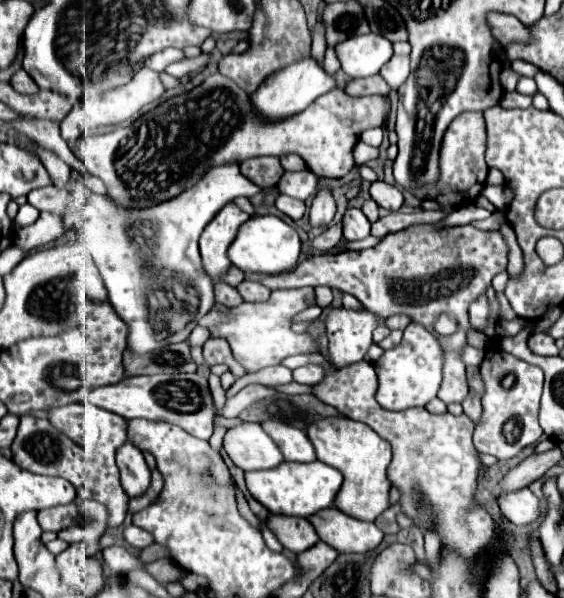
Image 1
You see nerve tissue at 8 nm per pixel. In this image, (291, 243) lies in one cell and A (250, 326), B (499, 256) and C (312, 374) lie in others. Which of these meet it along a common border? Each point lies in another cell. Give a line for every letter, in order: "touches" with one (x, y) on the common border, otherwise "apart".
A: apart
B: touches (281, 272)
C: apart

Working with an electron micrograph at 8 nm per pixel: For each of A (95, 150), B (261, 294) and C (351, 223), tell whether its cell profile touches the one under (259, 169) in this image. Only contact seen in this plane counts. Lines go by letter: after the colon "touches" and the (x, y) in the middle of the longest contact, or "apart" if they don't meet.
A: touches (260, 156)
B: apart
C: apart

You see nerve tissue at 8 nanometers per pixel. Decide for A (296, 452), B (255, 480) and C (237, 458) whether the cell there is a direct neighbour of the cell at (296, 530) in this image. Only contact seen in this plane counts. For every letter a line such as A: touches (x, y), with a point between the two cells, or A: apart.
A: apart
B: touches (288, 514)
C: apart

